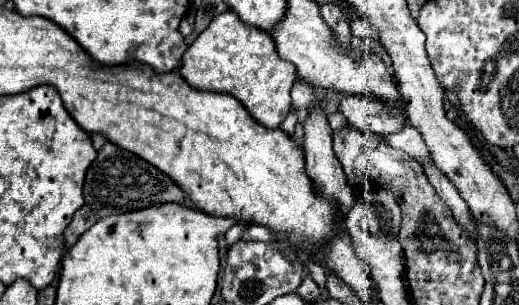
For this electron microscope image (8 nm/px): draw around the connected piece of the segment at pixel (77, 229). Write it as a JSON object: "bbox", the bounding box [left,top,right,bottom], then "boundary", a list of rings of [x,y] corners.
{"bbox":[65,142,185,248],"boundary":[[[107,142],[99,150],[95,162],[87,170],[83,194],[85,194],[85,204],[81,210],[75,212],[73,222],[65,230],[65,248],[71,248],[85,230],[89,230],[97,220],[105,216],[119,214],[119,212],[131,212],[131,210],[147,208],[147,206],[161,204],[161,202],[185,202],[183,190],[175,182],[171,182],[169,176],[165,176],[161,170],[141,160],[139,156],[111,142]]]}

